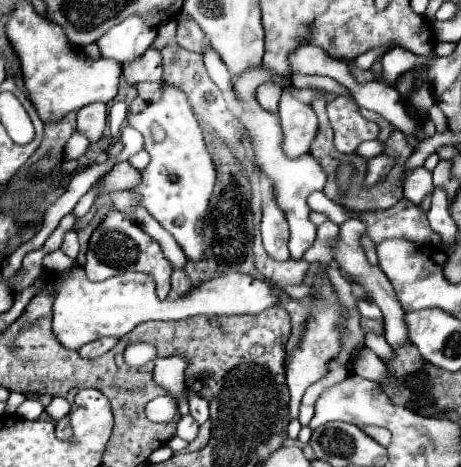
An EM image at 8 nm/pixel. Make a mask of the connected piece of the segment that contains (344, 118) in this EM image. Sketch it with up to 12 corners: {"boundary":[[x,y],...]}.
{"boundary":[[351,95],[327,103],[335,149],[353,153],[377,139],[379,125],[365,119]]}

